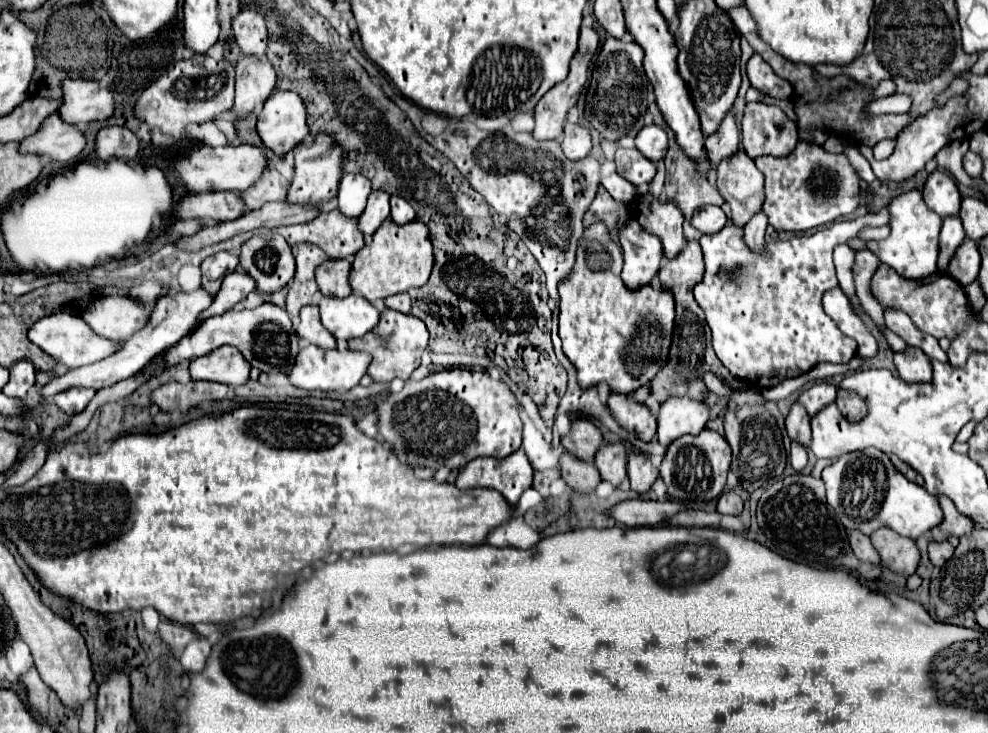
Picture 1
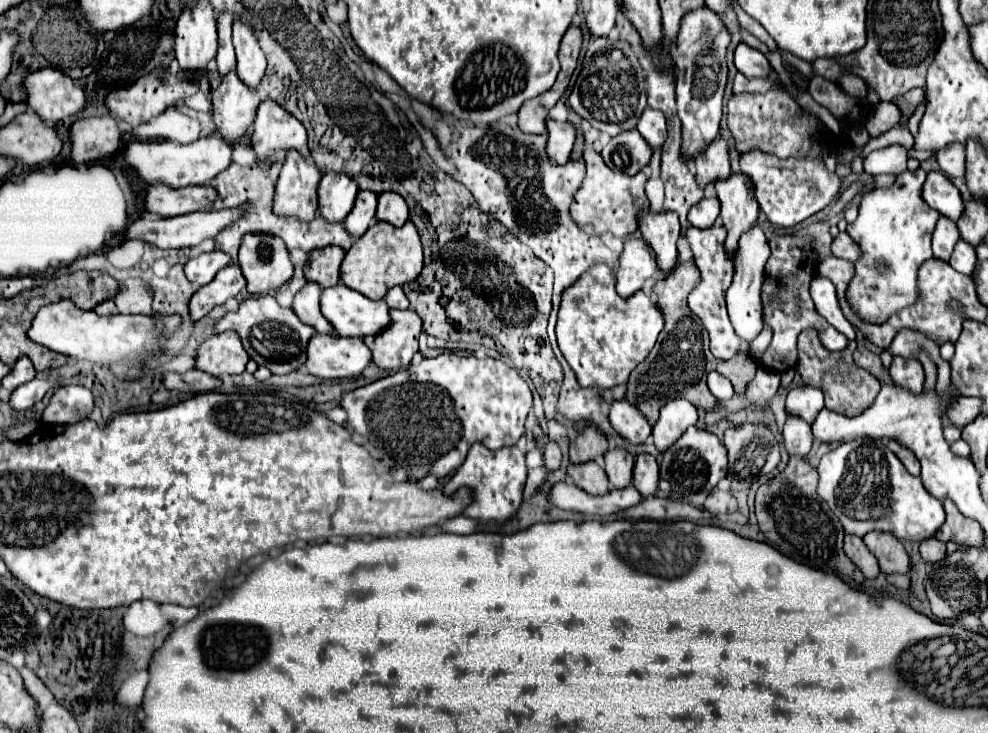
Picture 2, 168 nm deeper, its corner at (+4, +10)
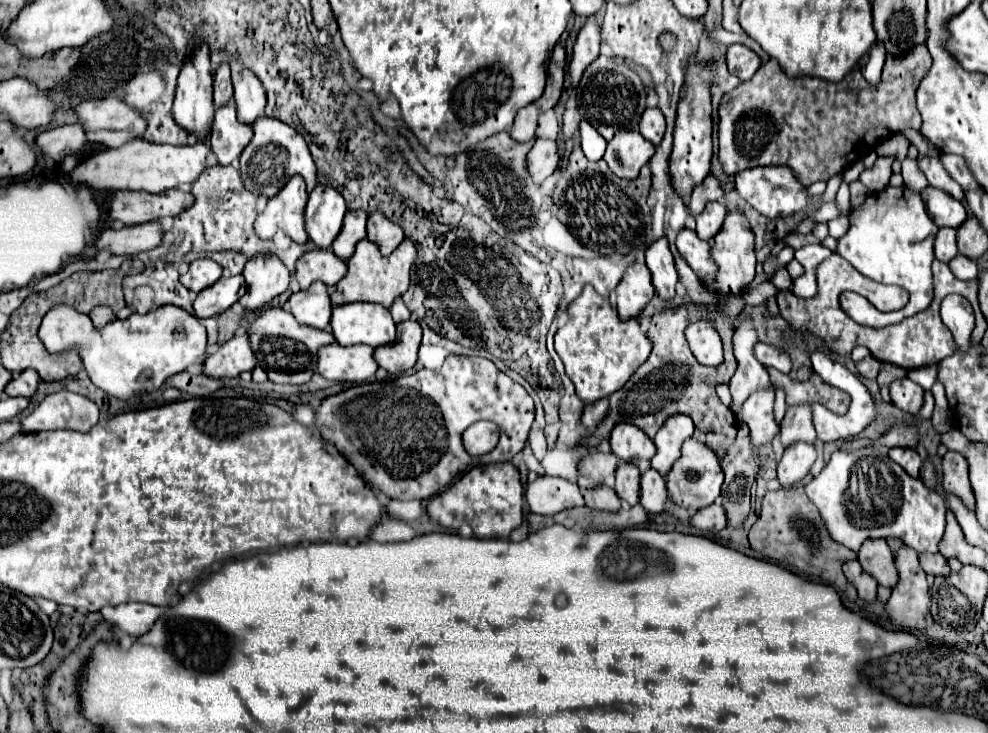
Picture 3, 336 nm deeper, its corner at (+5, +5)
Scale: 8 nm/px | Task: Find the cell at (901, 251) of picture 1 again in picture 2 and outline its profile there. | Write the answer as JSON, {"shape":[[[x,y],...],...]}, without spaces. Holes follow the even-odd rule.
{"shape":[[[917,168],[915,172],[907,170],[897,176],[897,180],[891,188],[875,188],[875,190],[865,192],[861,206],[859,206],[857,220],[847,226],[847,234],[861,248],[861,258],[855,264],[855,276],[847,288],[847,302],[855,310],[855,314],[869,324],[887,322],[887,318],[891,314],[895,314],[907,306],[913,306],[919,298],[917,270],[925,260],[933,258],[931,234],[933,234],[935,224],[939,220],[937,210],[929,208],[927,202],[921,198],[921,186],[923,186],[925,178],[927,178],[927,172],[923,168]]]}

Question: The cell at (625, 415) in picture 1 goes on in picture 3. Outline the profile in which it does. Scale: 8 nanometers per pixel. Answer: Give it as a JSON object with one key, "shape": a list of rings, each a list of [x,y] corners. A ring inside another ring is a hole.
{"shape":[[[618,423],[612,429],[610,445],[612,445],[612,453],[622,461],[634,461],[640,457],[652,459],[652,455],[656,453],[654,441],[644,431],[640,431],[630,423]]]}

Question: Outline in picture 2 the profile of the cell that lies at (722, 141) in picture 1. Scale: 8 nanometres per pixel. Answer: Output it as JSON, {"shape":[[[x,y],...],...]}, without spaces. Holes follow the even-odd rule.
{"shape":[[[715,138],[707,150],[695,158],[695,178],[705,188],[707,184],[715,184],[717,180],[723,180],[731,174],[729,170],[729,148],[725,138]]]}

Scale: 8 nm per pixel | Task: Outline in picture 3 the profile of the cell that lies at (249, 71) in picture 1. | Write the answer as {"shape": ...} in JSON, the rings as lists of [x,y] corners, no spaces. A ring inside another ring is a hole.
{"shape":[[[234,101],[216,109],[210,131],[210,147],[216,153],[220,165],[230,165],[234,159],[238,159],[250,139],[252,125],[238,121]]]}

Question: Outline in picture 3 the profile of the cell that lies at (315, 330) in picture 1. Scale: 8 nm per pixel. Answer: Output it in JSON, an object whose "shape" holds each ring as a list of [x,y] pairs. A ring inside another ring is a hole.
{"shape":[[[316,281],[308,289],[292,293],[288,303],[290,303],[290,311],[298,323],[316,327],[322,331],[326,331],[330,327],[332,303],[330,303],[324,283]]]}

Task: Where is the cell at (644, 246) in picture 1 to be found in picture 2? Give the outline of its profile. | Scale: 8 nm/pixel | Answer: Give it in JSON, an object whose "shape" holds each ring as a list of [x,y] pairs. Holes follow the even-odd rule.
{"shape":[[[631,238],[625,242],[625,250],[619,260],[619,270],[615,274],[617,294],[623,298],[633,296],[643,288],[645,280],[657,272],[657,262],[651,248],[643,238]]]}

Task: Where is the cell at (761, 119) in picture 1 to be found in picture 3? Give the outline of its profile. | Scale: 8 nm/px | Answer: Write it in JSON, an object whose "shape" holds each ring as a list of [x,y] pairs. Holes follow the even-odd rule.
{"shape":[[[916,47],[916,51],[910,51],[904,59],[892,59],[892,55],[888,55],[882,81],[872,87],[864,81],[860,67],[850,71],[842,81],[832,83],[820,77],[788,77],[776,59],[768,59],[750,81],[726,93],[720,101],[720,163],[730,175],[758,165],[788,165],[804,185],[828,181],[834,173],[874,151],[882,139],[908,127],[920,129],[922,119],[916,107],[916,89],[930,65],[932,59],[926,47]]]}

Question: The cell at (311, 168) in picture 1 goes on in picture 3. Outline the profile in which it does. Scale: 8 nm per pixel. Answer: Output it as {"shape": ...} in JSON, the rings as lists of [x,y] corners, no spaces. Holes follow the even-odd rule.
{"shape":[[[294,175],[276,197],[272,197],[266,209],[258,215],[254,229],[260,239],[272,239],[282,229],[296,243],[306,243],[308,233],[304,229],[304,207],[308,203],[308,191],[304,179]]]}

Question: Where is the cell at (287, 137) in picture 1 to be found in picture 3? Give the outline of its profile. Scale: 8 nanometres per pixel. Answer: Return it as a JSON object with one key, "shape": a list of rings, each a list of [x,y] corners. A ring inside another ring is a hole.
{"shape":[[[268,115],[258,117],[252,127],[254,127],[254,137],[240,155],[240,165],[242,165],[240,173],[244,185],[248,185],[252,193],[264,193],[268,197],[274,197],[292,175],[302,175],[308,185],[308,191],[312,191],[316,185],[316,165],[312,161],[304,137],[286,123],[276,121]]]}

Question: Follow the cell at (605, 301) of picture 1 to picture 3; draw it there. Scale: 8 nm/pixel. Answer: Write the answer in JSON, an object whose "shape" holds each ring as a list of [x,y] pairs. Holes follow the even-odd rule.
{"shape":[[[586,285],[582,295],[578,299],[574,299],[568,305],[568,317],[570,321],[566,325],[562,325],[556,335],[554,335],[554,347],[556,353],[560,355],[560,359],[566,365],[566,375],[572,379],[574,387],[576,387],[576,395],[588,403],[594,403],[602,397],[612,395],[614,391],[618,391],[620,387],[624,387],[624,383],[632,377],[632,373],[648,359],[652,343],[648,339],[648,335],[640,329],[640,321],[638,317],[622,321],[616,313],[616,309],[610,305],[608,297],[602,297],[594,291],[592,285]]]}

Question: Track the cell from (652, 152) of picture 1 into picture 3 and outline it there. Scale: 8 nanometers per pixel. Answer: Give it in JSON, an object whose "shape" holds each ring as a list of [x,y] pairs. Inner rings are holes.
{"shape":[[[646,109],[640,119],[640,133],[644,139],[648,139],[652,145],[660,145],[664,137],[664,115],[660,109]]]}

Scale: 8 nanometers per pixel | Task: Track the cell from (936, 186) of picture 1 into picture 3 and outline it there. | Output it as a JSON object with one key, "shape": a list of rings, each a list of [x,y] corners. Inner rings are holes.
{"shape":[[[926,187],[922,191],[922,199],[924,199],[924,205],[928,209],[928,215],[934,219],[934,223],[938,227],[954,227],[954,229],[958,229],[968,217],[964,205],[960,201],[952,199],[952,195],[948,195],[942,189]]]}

